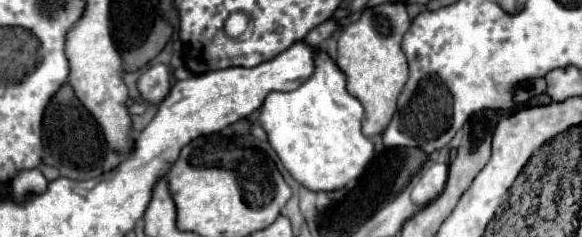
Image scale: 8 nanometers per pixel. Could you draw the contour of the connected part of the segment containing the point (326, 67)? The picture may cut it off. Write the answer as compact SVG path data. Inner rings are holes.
M315 47L315 71L313 75L295 91L289 93L269 93L259 109L259 125L265 129L267 139L275 153L279 155L285 169L295 181L311 191L335 191L345 187L349 181L362 175L373 157L373 143L361 133L363 107L345 89L347 77L329 57L325 49Z

